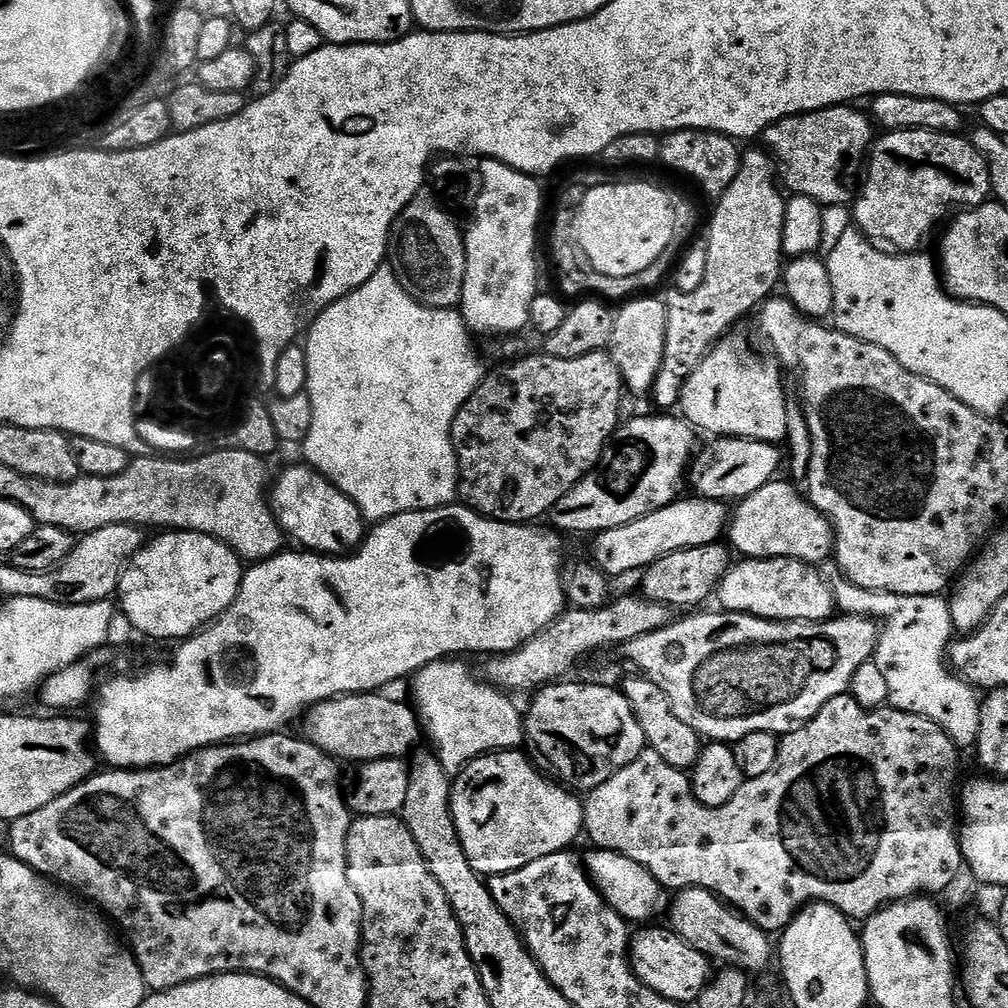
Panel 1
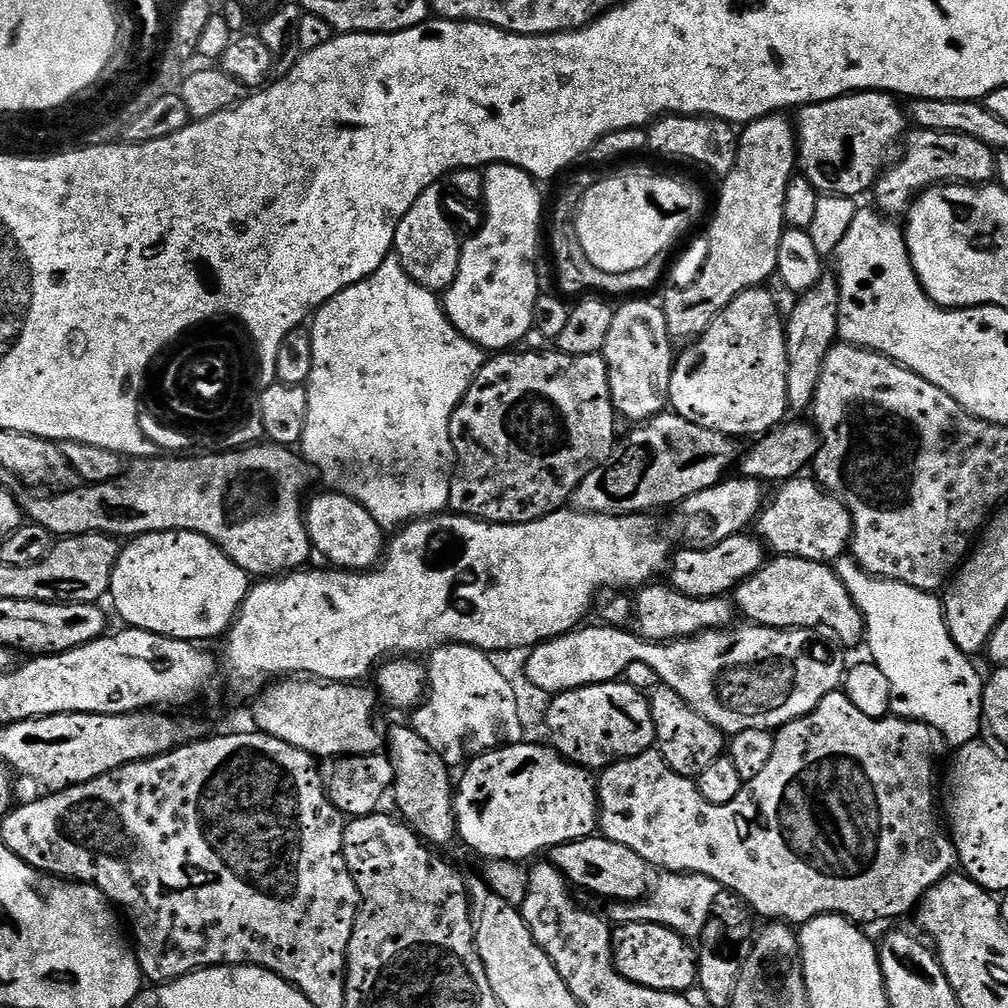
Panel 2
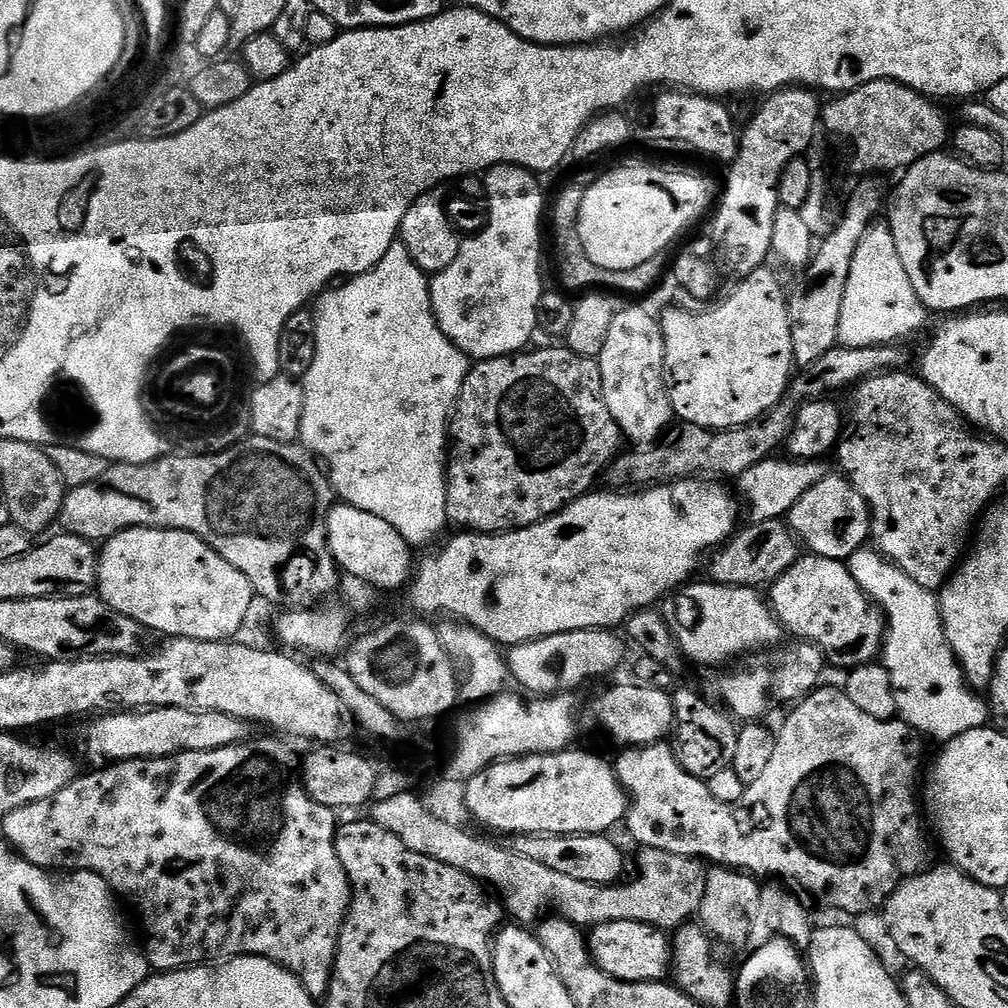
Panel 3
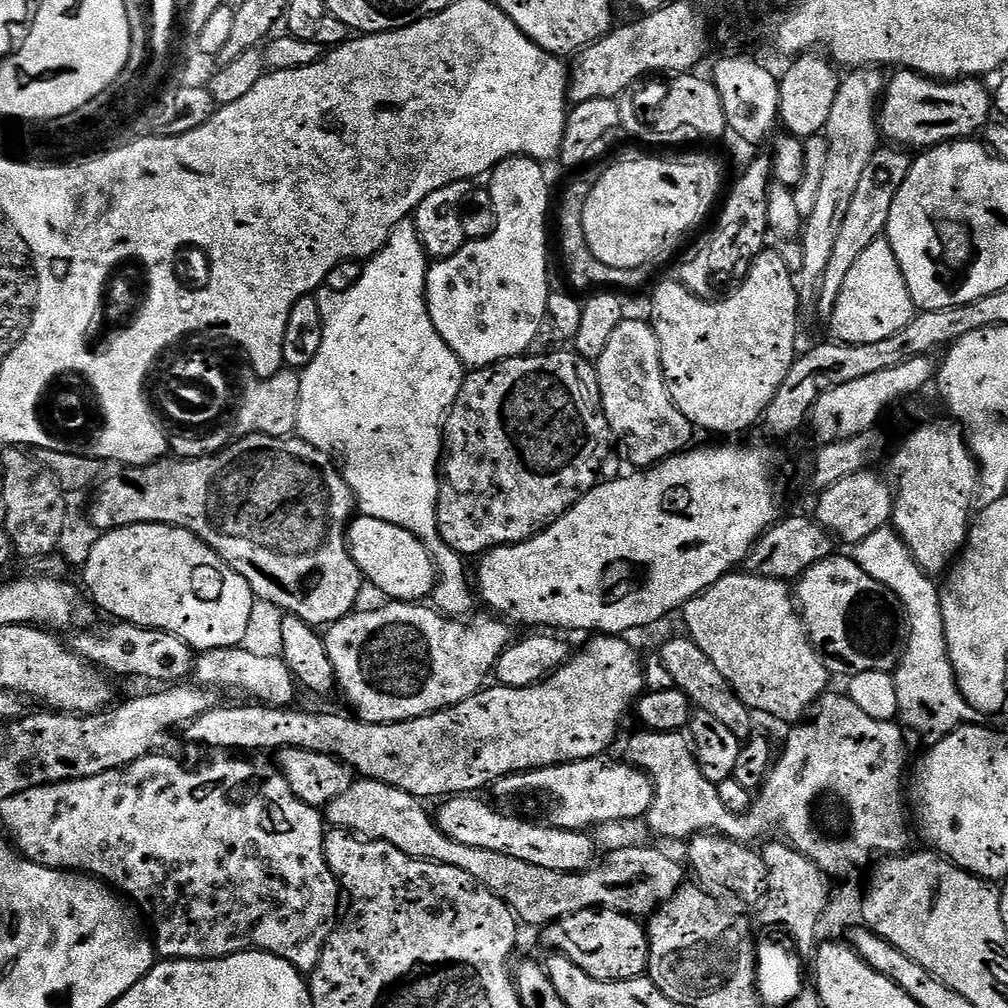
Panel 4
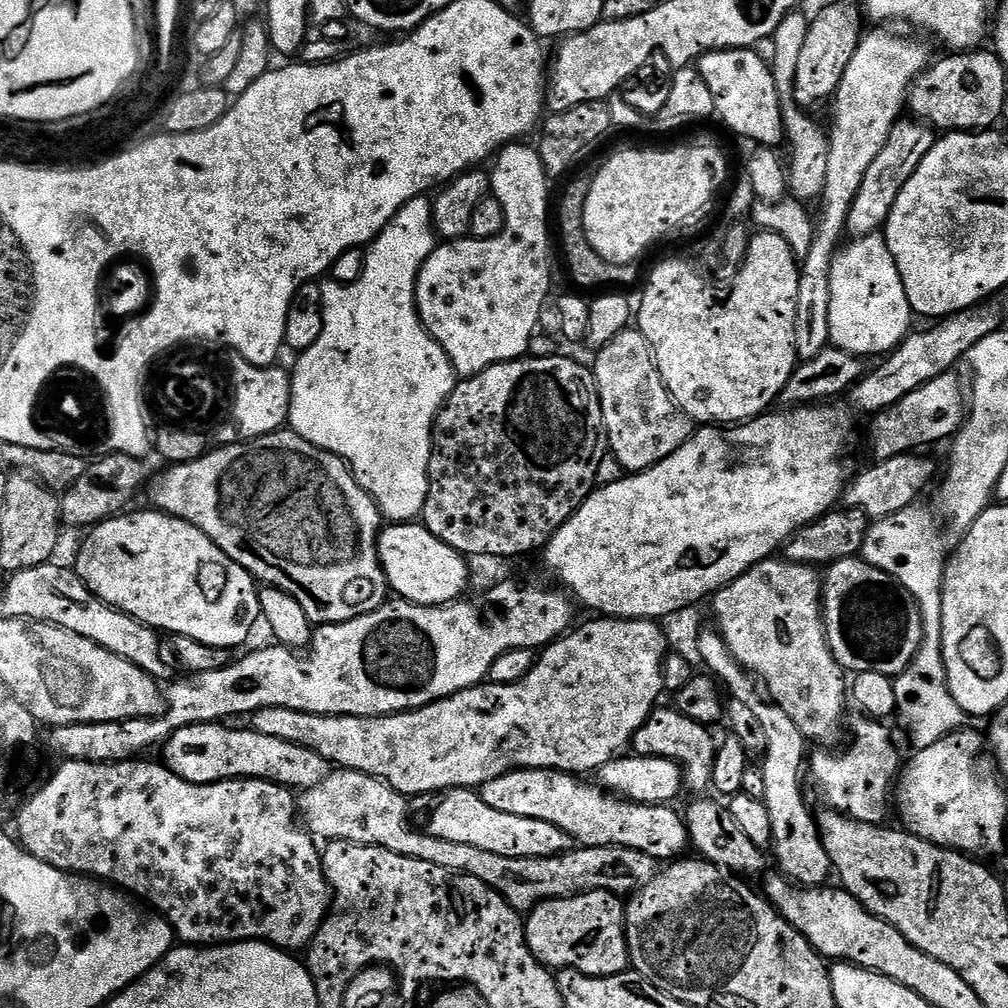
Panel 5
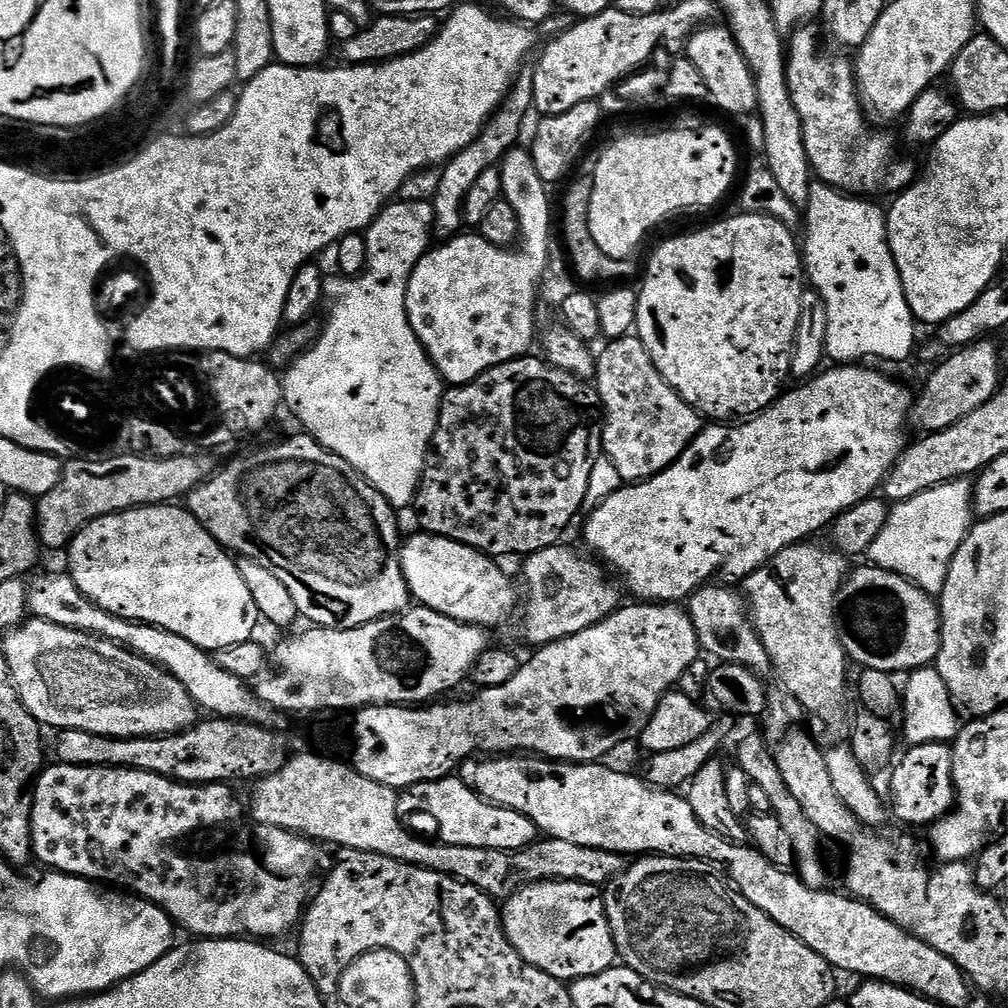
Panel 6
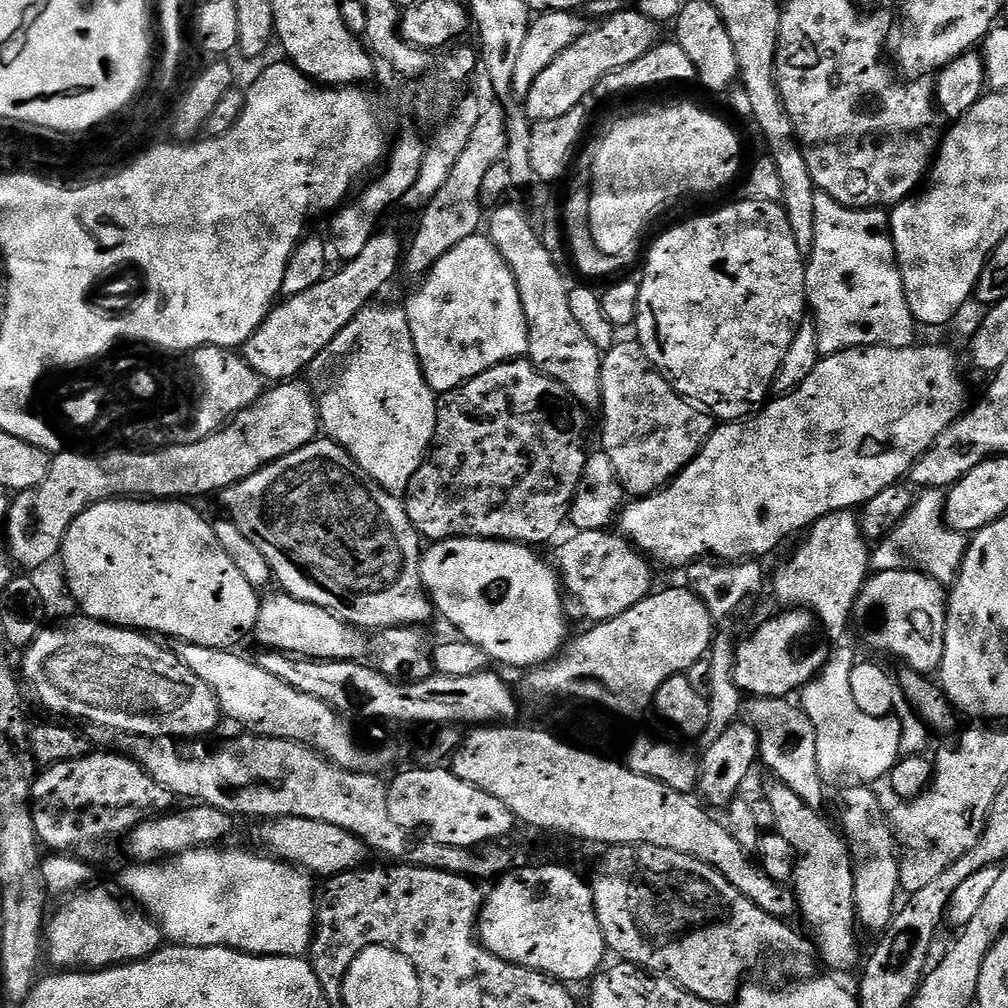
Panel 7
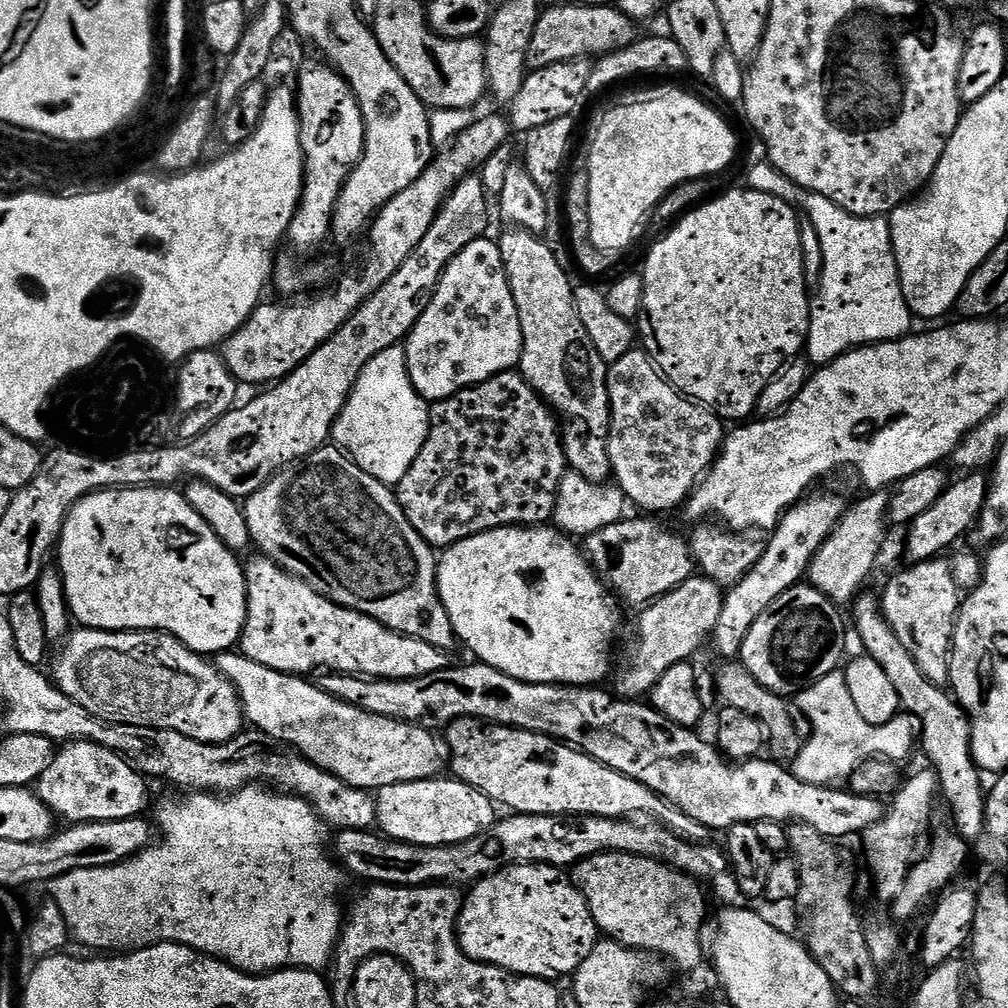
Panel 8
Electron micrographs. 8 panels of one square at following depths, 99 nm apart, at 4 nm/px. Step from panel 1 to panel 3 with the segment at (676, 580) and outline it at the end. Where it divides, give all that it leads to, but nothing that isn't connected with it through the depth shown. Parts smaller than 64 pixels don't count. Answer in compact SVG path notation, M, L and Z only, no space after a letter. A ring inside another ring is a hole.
M783 519L770 522L745 523L739 530L732 533L719 548L711 553L712 561L708 564L707 579L714 584L734 586L735 588L763 589L770 586L798 559L798 541L791 528Z

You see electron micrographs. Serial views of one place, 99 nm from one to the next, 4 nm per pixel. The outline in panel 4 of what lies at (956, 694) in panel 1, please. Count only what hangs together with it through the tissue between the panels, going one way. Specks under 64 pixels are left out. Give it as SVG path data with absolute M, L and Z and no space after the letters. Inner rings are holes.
M891 526L874 530L870 538L862 538L862 542L855 545L854 559L862 570L866 570L866 574L870 574L870 578L882 582L882 586L889 588L904 603L908 645L894 673L899 719L903 727L908 730L913 728L927 742L935 742L964 724L981 723L982 713L966 702L956 684L956 675L948 657L937 581L916 565L904 539Z

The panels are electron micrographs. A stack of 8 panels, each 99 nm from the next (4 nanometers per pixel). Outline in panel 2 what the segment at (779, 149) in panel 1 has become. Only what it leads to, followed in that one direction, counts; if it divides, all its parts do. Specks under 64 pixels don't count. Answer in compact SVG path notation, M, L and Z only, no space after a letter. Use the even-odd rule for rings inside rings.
M849 92L847 96L839 96L821 104L805 104L795 117L796 155L798 157L799 175L805 176L817 192L826 196L847 196L860 198L864 191L875 185L888 151L905 139L906 112L901 101L890 92Z

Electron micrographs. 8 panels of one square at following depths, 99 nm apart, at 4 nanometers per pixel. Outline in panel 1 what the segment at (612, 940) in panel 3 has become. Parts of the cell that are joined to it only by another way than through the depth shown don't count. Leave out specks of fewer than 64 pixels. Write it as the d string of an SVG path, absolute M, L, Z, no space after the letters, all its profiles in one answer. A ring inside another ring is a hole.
M644 926L633 931L628 945L628 955L632 965L632 973L650 990L654 990L662 998L672 1000L678 1006L699 1001L702 990L707 987L714 968L707 956L694 950L671 927L652 928Z

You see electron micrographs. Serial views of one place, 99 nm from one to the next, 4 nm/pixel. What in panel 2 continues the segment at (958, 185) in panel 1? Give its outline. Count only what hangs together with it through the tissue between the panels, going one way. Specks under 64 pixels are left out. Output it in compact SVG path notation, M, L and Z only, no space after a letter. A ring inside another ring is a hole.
M912 130L907 133L903 148L900 161L892 169L889 167L874 185L875 207L889 217L896 218L899 212L900 215L907 213L912 201L934 184L986 184L996 180L997 153L986 146L986 142L978 142L978 138L970 138L966 134Z

